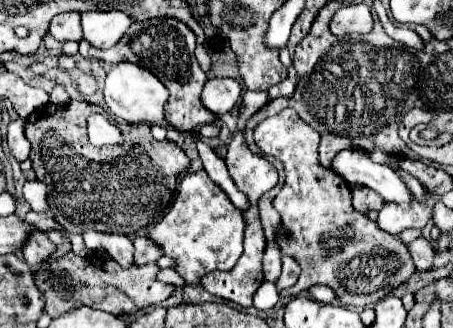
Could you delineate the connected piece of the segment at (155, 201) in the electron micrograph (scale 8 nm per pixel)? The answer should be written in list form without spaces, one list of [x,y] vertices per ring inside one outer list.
[[[68,100],[64,106],[48,102],[26,118],[24,134],[32,144],[32,168],[36,172],[36,180],[48,186],[50,212],[54,214],[56,222],[72,234],[84,234],[84,230],[96,230],[104,234],[134,234],[138,230],[154,226],[172,204],[172,192],[176,192],[176,178],[190,168],[190,158],[176,142],[170,140],[154,140],[154,148],[132,148],[130,152],[126,152],[128,148],[124,146],[96,148],[88,142],[86,136],[86,118],[92,112],[102,112],[102,108],[80,100]]]

